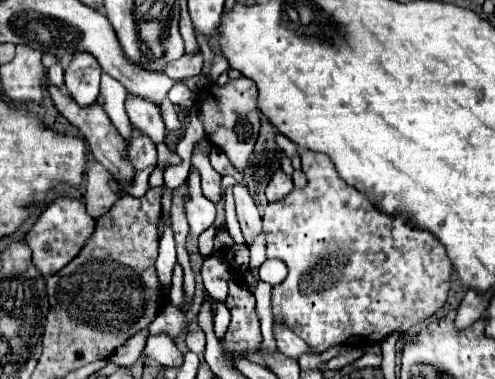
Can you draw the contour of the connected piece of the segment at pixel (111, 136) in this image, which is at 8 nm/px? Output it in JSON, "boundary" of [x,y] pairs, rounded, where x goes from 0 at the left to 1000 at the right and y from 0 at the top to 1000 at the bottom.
{"boundary":[[[99,222],[99,248],[103,248],[107,274],[115,280],[115,290],[119,290],[147,332],[160,338],[160,348],[164,348],[164,359],[176,369],[176,385],[180,385],[184,406],[192,412],[192,422],[204,427],[204,433],[228,459],[228,470],[236,475],[236,485],[248,491],[248,485],[269,480],[273,449],[269,449],[269,433],[261,433],[261,417],[257,417],[257,375],[244,364],[244,354],[236,348],[236,338],[224,327],[220,306],[216,306],[212,290],[204,285],[204,274],[192,269],[192,274],[168,285],[168,280],[160,280],[143,253],[127,248],[123,237],[107,232],[103,222]]]}

